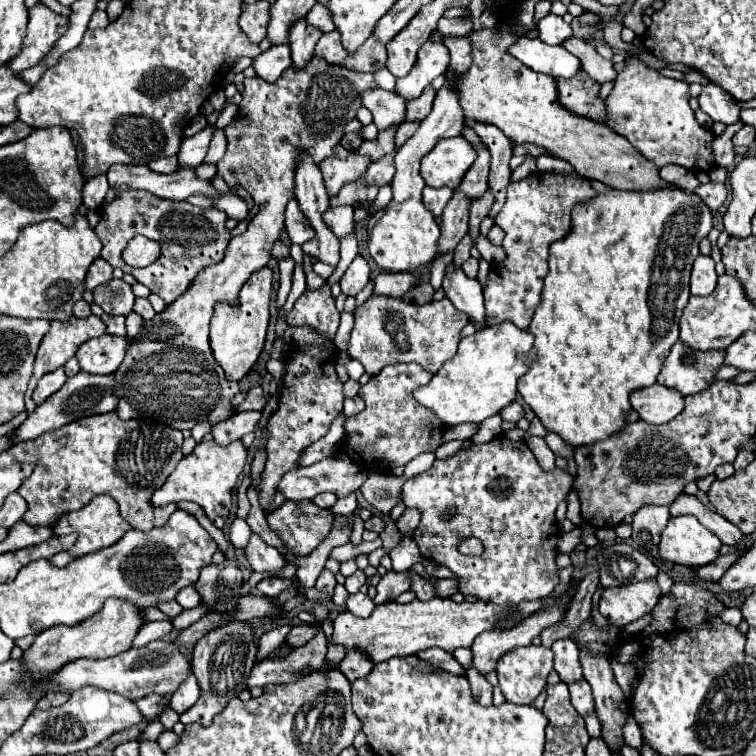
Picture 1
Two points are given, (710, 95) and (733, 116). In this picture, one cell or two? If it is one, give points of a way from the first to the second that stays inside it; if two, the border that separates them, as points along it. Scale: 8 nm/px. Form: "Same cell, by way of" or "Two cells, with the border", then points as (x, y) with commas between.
Same cell, by way of (720, 107)

